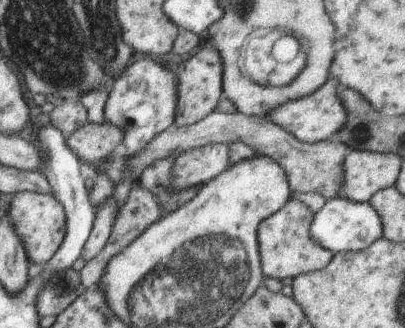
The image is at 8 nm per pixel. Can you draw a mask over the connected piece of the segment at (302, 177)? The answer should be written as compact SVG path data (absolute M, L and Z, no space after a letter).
M215 109L201 121L192 125L175 127L169 125L167 129L159 133L152 141L149 141L144 149L137 151L131 156L109 156L106 161L89 163L96 173L105 173L113 186L117 185L124 178L124 173L128 171L139 183L139 180L149 165L152 165L158 159L165 159L169 155L180 156L181 153L200 149L208 144L245 143L255 154L265 155L277 161L285 170L288 185L295 195L313 193L320 194L325 200L334 199L340 196L342 190L342 163L348 156L349 147L343 142L327 140L325 142L306 143L289 134L289 131L283 130L277 123L271 122L264 117L255 115L244 115L235 110L232 113L222 113Z

